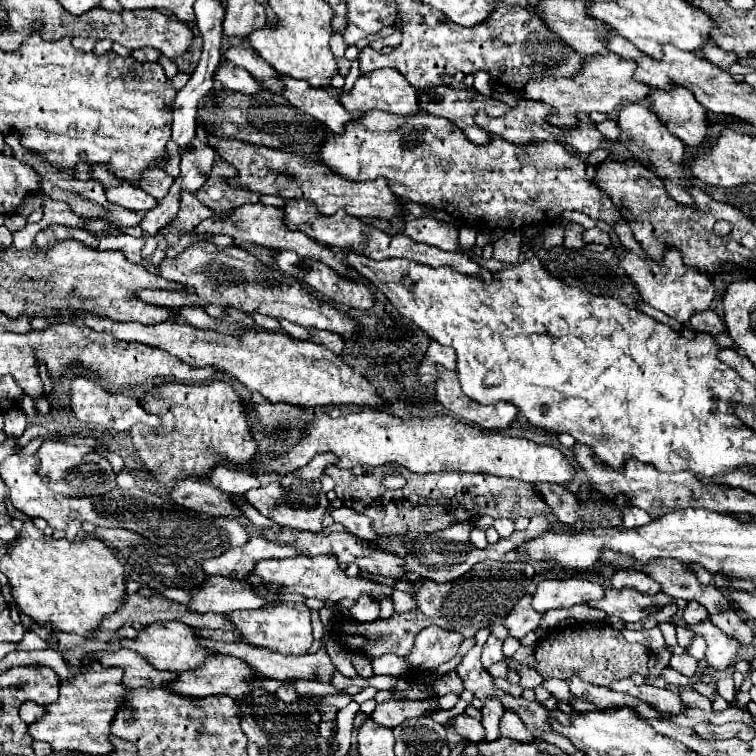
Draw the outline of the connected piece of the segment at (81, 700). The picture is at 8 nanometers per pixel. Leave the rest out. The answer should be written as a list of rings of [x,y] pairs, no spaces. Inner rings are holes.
[[[97,661],[83,667],[75,677],[61,681],[59,699],[47,707],[47,715],[39,723],[29,725],[29,735],[35,741],[49,743],[55,751],[75,749],[89,755],[113,753],[115,747],[109,741],[111,721],[129,705],[129,689],[121,683],[121,677],[123,671],[119,671],[117,667],[103,667]]]

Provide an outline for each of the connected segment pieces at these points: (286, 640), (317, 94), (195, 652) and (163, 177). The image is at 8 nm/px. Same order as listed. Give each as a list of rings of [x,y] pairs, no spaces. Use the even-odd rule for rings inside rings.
[[[281,603],[279,607],[237,611],[235,615],[229,615],[229,619],[237,627],[237,631],[243,633],[243,641],[257,647],[267,647],[271,651],[289,653],[289,655],[305,655],[313,643],[309,607],[303,603]]]
[[[281,77],[285,83],[285,91],[283,97],[287,97],[291,103],[295,103],[297,109],[309,113],[311,117],[319,119],[321,123],[325,123],[333,133],[343,133],[345,125],[349,121],[355,121],[357,117],[353,113],[349,113],[343,105],[341,105],[341,91],[335,87],[327,87],[327,89],[311,89],[311,85],[307,81],[297,81],[297,79],[287,79]]]
[[[167,621],[167,623],[153,623],[149,627],[145,627],[143,631],[139,631],[139,637],[135,641],[121,639],[121,643],[123,643],[123,647],[137,651],[153,667],[169,669],[169,671],[187,671],[187,669],[201,667],[207,657],[217,655],[215,651],[211,651],[205,645],[201,645],[199,637],[201,635],[197,635],[193,631],[193,627],[189,627],[185,623],[179,623],[179,621]]]
[[[151,166],[143,170],[137,185],[146,193],[159,200],[167,195],[173,181],[174,178],[163,169]]]

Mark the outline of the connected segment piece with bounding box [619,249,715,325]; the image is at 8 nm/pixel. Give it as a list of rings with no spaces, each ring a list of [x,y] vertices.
[[[675,249],[667,251],[663,265],[657,265],[653,259],[641,259],[631,251],[621,255],[619,261],[623,263],[623,271],[627,271],[627,275],[635,283],[635,287],[639,287],[643,301],[649,303],[651,307],[663,311],[665,315],[677,319],[681,325],[689,325],[689,319],[699,311],[707,311],[715,299],[713,281],[705,273],[685,267],[679,251],[675,251]]]

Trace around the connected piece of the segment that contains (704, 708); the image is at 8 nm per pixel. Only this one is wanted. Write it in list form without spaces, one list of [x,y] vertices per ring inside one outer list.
[[[683,691],[681,699],[685,703],[689,703],[689,709],[685,713],[671,715],[677,725],[693,727],[697,723],[721,725],[721,723],[729,723],[729,721],[741,721],[741,723],[749,723],[751,721],[751,713],[749,711],[741,711],[739,707],[727,707],[723,711],[715,711],[711,701],[707,697],[703,697],[703,695],[699,695],[697,691]]]

